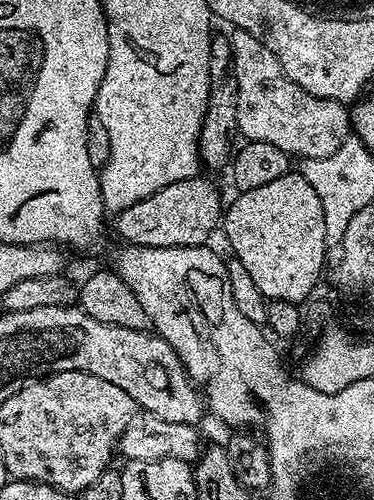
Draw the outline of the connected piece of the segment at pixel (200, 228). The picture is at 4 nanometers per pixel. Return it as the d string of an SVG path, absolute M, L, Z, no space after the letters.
M203 175L181 179L161 187L153 195L118 210L115 229L128 245L145 247L193 247L207 245L211 232L220 228L225 216L225 201L219 198L219 189Z

